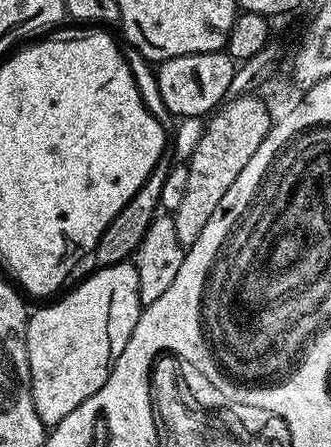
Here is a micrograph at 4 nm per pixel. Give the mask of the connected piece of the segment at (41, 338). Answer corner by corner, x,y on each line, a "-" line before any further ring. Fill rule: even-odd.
130,261
117,263
115,266
105,266
95,270
76,290
68,289
52,306
43,306
39,311
32,313
27,320
27,355
29,356
29,376
31,377
31,395
33,396
33,408
37,408
37,416
41,416
44,427
50,428
69,416
69,412
80,409
84,402
91,401
94,394
98,394
102,386
113,377
113,359
122,359
125,348
131,344
133,332
139,325
139,281
134,265

